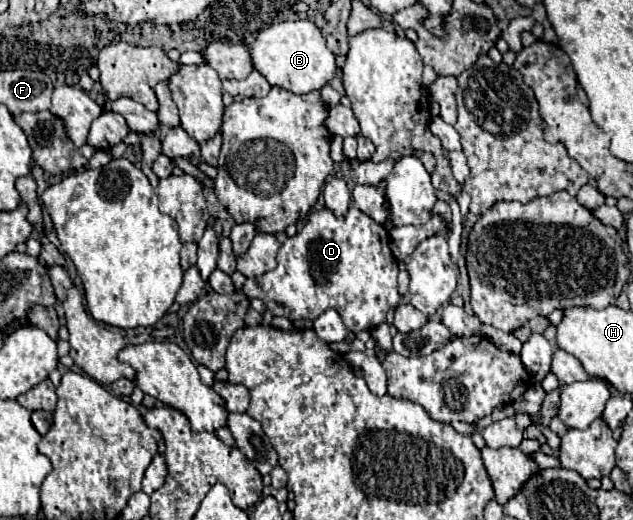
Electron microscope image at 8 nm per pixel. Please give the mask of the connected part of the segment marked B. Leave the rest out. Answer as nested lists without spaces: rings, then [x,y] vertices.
[[[309,20],[277,22],[261,30],[255,42],[249,46],[253,68],[261,72],[271,86],[285,88],[293,94],[307,94],[321,88],[335,76],[335,56],[325,46],[321,30]]]

